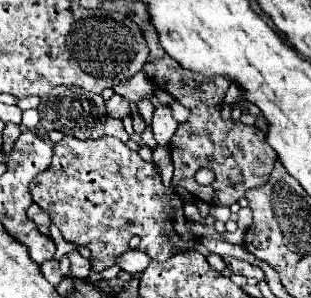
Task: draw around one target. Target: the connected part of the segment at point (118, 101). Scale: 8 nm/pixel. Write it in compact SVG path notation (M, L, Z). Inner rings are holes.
M113 95L109 101L107 101L107 113L111 113L111 117L119 117L123 119L125 115L129 115L131 107L129 107L129 101L123 99L121 95Z

